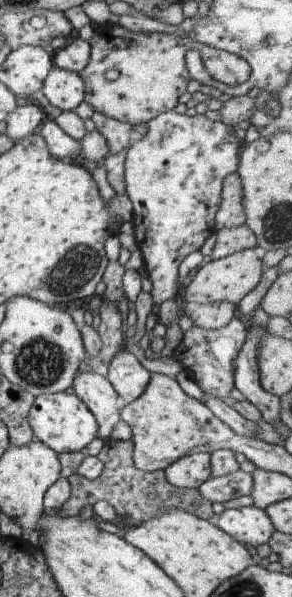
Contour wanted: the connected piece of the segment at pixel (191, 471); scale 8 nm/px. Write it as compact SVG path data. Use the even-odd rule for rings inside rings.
M210 453L185 455L164 470L166 479L176 487L198 489L211 478L210 462Z

